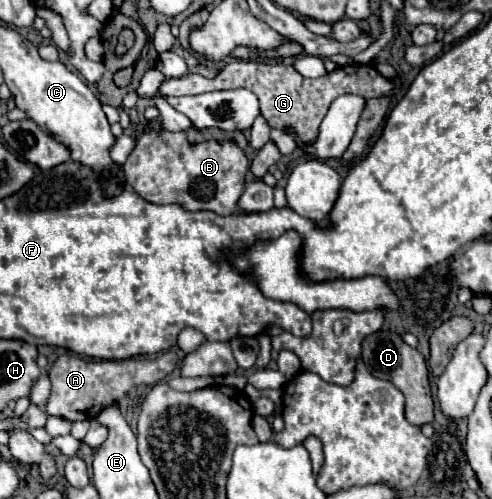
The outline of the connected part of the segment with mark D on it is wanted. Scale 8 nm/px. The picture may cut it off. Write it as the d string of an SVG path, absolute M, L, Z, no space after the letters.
M381 330L381 332L375 332L375 334L369 334L365 340L363 340L363 354L361 354L361 360L367 364L369 372L375 376L375 378L381 378L381 380L389 380L393 382L405 396L405 418L415 424L415 426L423 426L423 424L429 424L433 422L433 412L435 412L435 404L433 404L433 398L431 398L431 386L429 386L429 372L427 372L427 366L425 366L425 358L423 354L413 348L413 346L407 346L399 334L395 332L389 332L389 330Z

